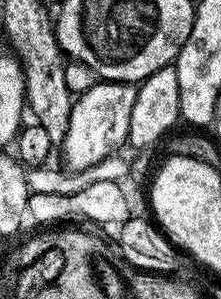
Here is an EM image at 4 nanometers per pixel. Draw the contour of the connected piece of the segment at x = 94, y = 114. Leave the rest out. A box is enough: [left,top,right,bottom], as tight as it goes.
[62,80,136,171]

